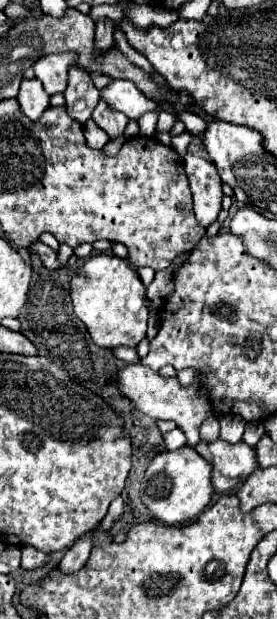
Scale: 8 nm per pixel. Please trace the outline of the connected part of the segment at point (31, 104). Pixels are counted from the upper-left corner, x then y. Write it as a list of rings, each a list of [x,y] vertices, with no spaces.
[[[32,78],[32,80],[22,80],[18,102],[20,102],[22,112],[32,122],[36,122],[46,110],[46,106],[50,106],[50,96],[44,92],[44,86],[40,84],[40,80]]]

